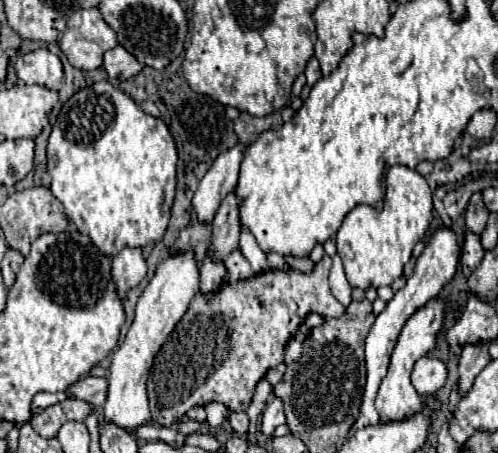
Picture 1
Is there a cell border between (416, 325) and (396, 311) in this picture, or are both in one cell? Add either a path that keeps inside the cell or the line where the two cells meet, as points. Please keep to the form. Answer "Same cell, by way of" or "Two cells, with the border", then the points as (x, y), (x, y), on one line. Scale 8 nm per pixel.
Two cells, with the border (377, 395), (379, 386), (388, 372), (395, 344), (405, 322), (419, 308), (424, 308), (425, 304), (438, 297)

